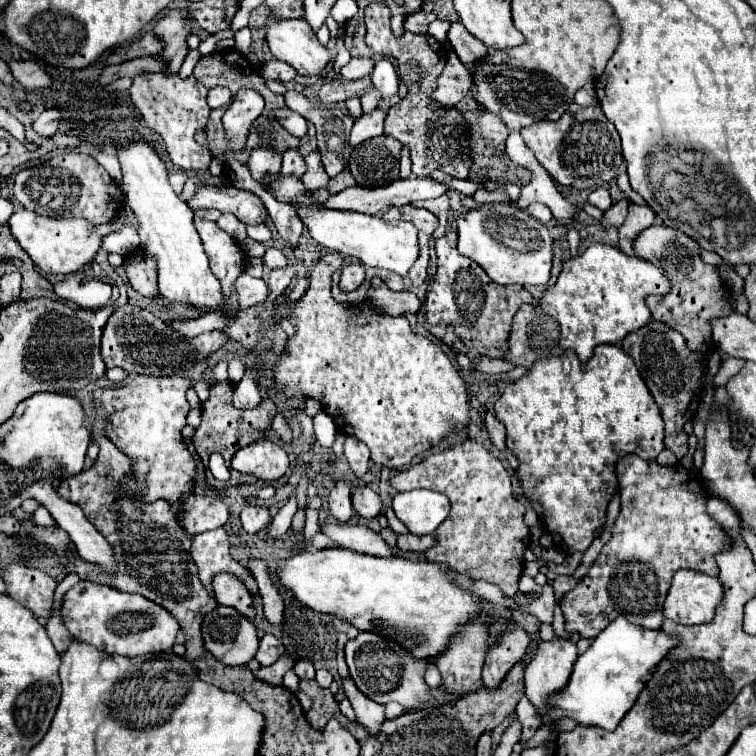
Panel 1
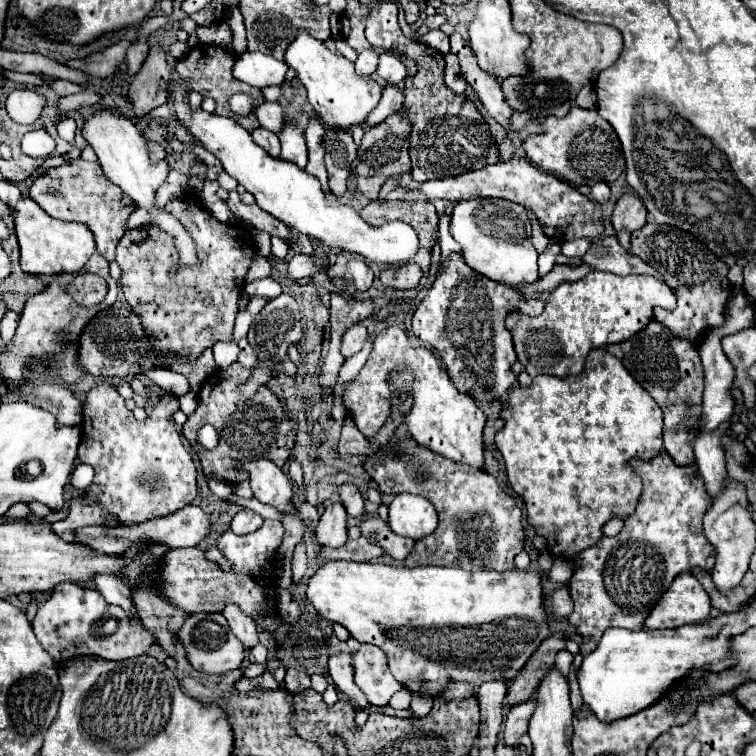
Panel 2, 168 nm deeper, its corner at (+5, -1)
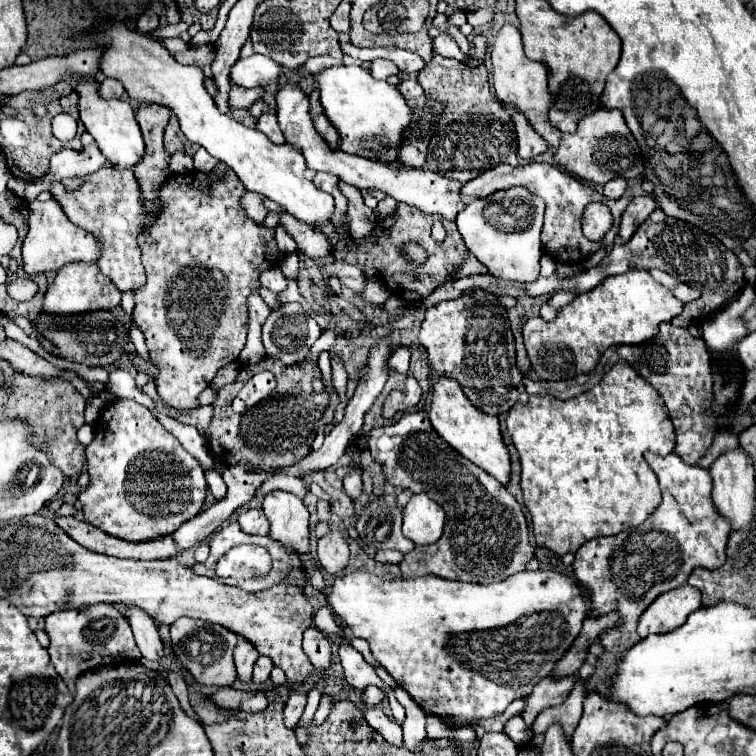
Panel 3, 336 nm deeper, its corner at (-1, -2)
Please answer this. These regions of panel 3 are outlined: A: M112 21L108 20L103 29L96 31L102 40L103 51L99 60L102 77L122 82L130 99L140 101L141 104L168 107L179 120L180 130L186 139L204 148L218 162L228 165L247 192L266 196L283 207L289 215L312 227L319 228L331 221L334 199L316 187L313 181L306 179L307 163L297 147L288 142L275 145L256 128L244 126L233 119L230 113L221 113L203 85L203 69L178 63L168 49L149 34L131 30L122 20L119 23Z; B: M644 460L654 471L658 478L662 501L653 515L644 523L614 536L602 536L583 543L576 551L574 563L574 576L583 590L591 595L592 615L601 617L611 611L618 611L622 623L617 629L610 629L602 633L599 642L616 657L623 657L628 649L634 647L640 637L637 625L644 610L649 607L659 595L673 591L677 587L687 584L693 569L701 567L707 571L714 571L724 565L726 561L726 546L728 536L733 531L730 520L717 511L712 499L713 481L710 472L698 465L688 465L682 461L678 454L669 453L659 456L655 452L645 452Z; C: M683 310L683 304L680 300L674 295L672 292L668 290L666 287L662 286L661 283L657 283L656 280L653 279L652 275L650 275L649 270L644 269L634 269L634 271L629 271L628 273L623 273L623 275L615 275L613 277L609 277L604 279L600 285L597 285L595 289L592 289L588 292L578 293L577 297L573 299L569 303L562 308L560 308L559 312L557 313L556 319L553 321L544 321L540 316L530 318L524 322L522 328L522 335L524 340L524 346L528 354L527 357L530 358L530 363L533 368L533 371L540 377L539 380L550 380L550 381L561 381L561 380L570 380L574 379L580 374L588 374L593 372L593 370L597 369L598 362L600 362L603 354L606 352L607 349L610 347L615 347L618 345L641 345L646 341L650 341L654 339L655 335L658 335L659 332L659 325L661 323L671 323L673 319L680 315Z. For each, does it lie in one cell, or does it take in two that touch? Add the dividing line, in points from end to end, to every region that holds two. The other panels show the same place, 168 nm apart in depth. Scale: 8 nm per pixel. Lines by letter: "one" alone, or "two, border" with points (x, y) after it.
A: one
B: one
C: one

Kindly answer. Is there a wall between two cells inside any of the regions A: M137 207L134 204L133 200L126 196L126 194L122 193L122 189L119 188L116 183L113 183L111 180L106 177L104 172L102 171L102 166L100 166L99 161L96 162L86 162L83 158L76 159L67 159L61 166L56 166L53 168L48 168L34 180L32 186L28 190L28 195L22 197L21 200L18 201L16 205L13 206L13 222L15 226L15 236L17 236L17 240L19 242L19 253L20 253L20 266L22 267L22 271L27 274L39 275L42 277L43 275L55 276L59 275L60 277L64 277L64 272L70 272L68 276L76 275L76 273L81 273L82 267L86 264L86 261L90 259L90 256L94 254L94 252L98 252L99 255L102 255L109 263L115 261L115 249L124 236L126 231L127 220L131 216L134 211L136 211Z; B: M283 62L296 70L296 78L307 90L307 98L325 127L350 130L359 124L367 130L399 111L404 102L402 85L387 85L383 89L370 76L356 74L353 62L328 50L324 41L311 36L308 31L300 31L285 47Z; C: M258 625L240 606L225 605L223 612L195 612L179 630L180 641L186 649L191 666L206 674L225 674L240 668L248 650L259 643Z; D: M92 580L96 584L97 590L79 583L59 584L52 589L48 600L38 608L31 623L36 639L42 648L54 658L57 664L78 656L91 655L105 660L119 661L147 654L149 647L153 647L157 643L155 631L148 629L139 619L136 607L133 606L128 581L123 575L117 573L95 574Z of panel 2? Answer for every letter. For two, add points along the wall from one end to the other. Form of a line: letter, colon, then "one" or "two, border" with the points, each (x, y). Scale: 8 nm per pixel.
A: two, border (26, 196), (31, 198), (54, 218), (83, 223), (92, 232), (97, 250)
B: two, border (383, 89), (375, 106), (365, 116), (362, 125)
C: two, border (221, 613), (231, 631), (247, 650)
D: two, border (97, 588), (97, 591), (109, 603), (119, 605), (131, 617), (138, 619)

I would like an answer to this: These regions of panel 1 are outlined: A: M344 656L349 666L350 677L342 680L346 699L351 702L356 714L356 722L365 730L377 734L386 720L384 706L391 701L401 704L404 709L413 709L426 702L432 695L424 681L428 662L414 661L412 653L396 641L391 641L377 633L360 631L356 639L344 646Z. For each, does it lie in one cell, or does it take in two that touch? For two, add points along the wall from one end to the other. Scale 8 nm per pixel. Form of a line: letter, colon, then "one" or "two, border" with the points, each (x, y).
A: two, border (350, 675), (354, 684), (364, 694), (383, 706)

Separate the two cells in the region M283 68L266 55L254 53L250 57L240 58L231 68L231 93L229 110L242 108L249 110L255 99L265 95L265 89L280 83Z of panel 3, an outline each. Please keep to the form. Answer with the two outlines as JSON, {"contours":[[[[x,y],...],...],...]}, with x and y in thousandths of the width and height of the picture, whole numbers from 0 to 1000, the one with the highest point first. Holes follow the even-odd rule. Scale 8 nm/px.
{"contours":[[[[336,70],[331,75],[317,77],[306,90],[306,108],[321,118],[353,116],[370,110],[374,90],[352,73]]],[[[306,108],[306,123],[303,124],[303,146],[320,143],[329,146],[331,139],[337,131],[347,130],[351,126],[351,116],[321,118]]]]}

